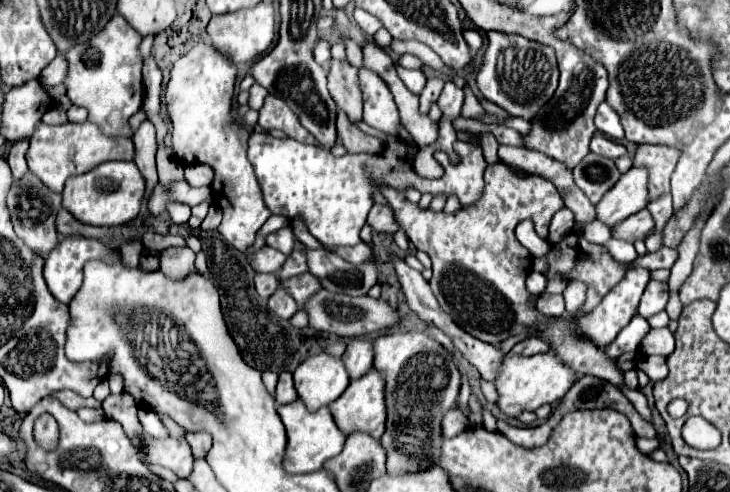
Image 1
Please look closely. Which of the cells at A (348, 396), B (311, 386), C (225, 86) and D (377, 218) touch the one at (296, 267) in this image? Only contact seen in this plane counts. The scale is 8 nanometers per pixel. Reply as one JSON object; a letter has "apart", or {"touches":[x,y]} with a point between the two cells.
{"A":"apart","B":"apart","C":"apart","D":"apart"}

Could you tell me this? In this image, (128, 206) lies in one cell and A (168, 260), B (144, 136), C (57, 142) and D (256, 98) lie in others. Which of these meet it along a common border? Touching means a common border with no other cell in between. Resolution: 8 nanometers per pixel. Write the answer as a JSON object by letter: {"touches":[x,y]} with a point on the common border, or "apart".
{"A":"apart","B":{"touches":[142,176]},"C":{"touches":[93,168]},"D":"apart"}

